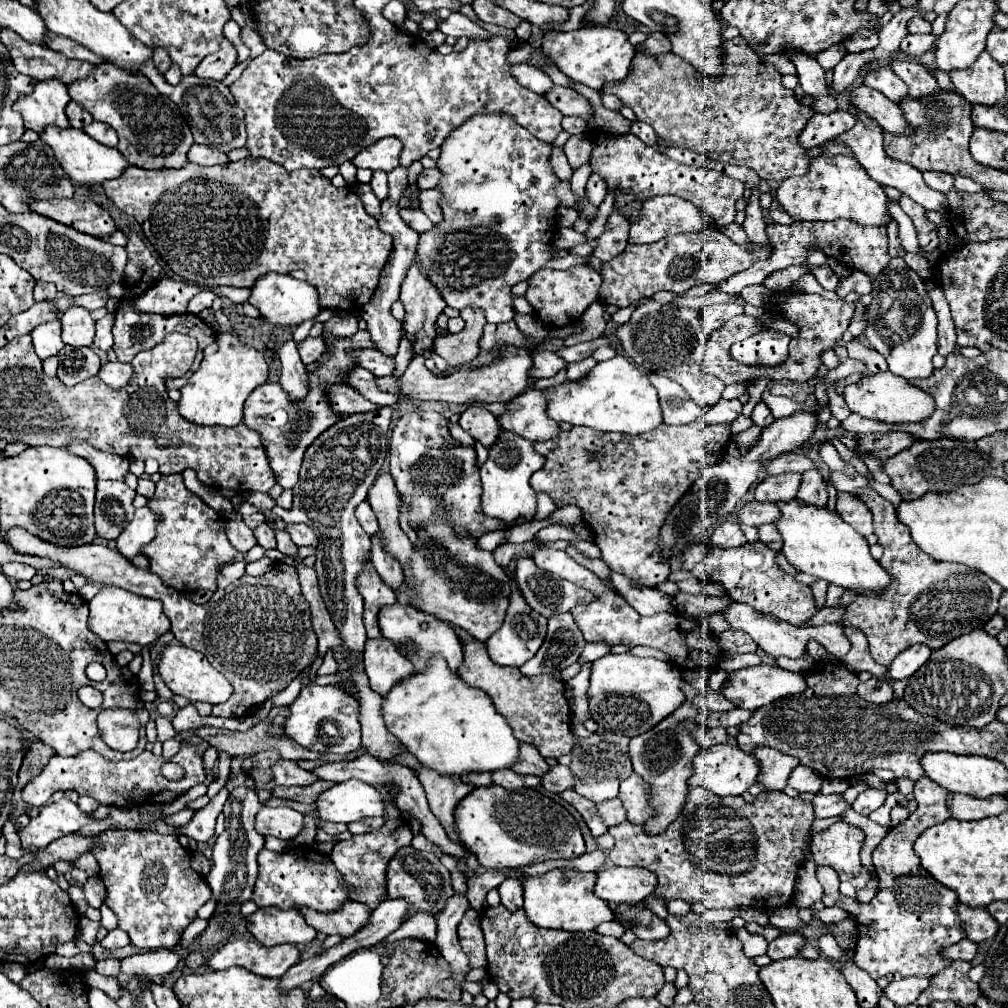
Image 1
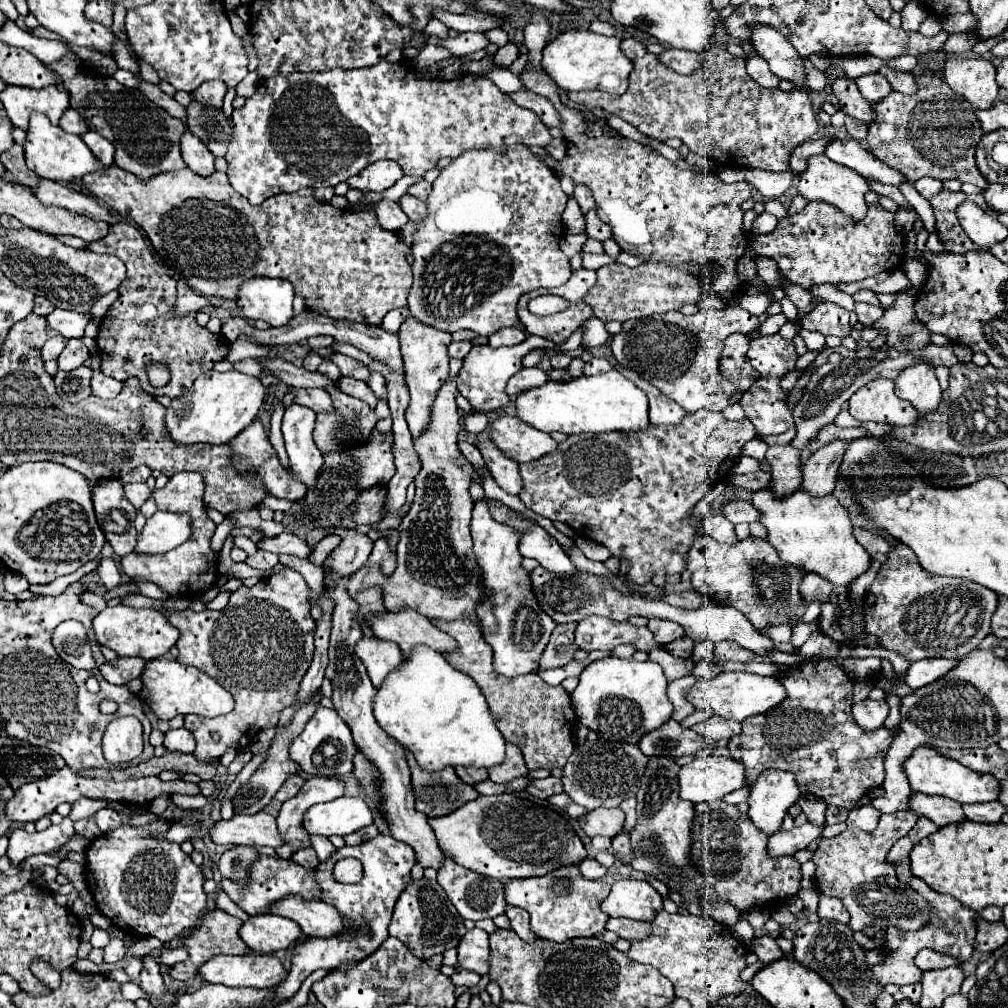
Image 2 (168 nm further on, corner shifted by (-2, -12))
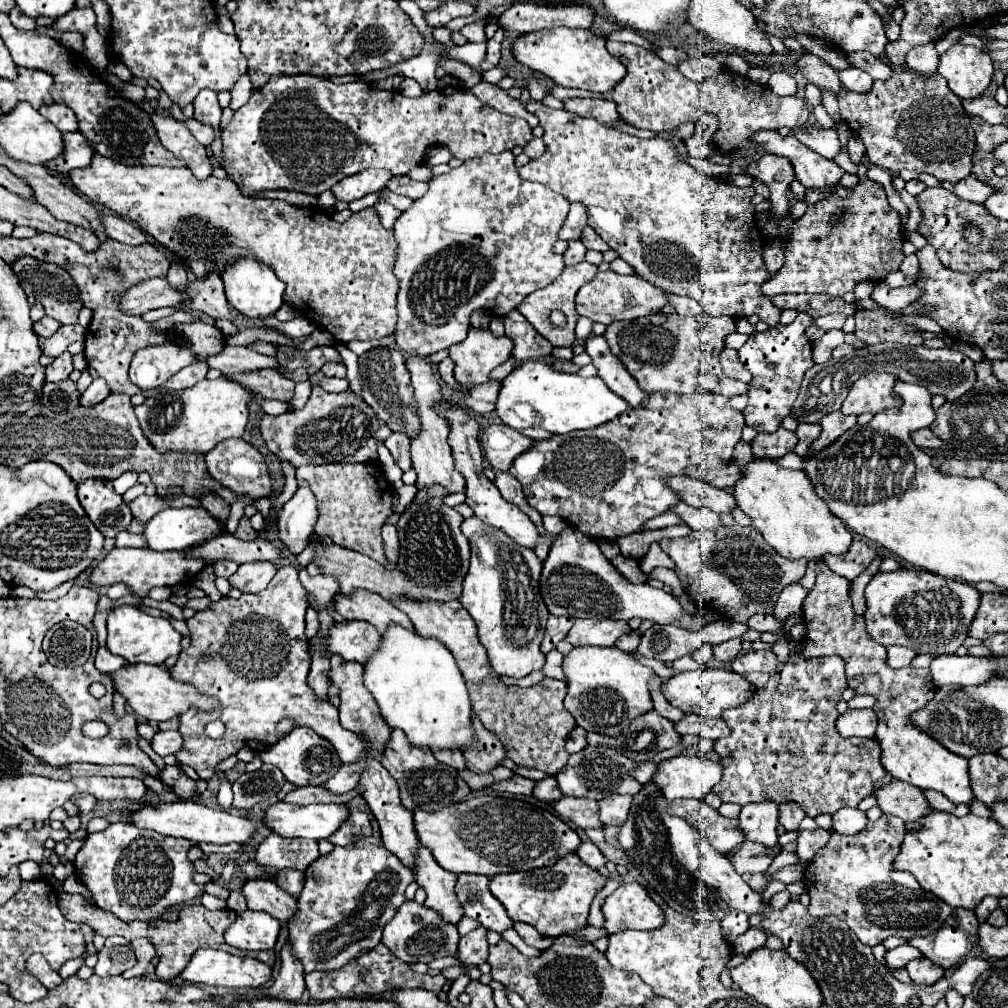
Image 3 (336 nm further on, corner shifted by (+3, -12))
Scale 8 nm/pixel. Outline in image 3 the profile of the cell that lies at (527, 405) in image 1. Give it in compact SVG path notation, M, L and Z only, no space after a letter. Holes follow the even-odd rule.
M492 424L484 428L480 436L480 446L494 470L508 470L516 456L534 446L534 440L520 434L518 430L512 430L506 424Z

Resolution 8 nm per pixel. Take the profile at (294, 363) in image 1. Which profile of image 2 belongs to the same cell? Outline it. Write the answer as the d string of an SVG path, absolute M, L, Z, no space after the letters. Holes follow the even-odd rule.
M291 404L283 416L283 438L285 448L291 460L291 470L307 486L307 490L315 488L317 476L323 468L323 454L315 448L313 442L313 426L315 412L311 408L303 408L299 404Z

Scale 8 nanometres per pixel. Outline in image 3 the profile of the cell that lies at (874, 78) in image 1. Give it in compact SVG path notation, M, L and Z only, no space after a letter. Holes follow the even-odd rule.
M848 68L848 70L838 70L838 76L842 80L842 84L848 88L848 90L854 90L854 92L870 92L870 86L872 86L872 78L858 70L858 68Z

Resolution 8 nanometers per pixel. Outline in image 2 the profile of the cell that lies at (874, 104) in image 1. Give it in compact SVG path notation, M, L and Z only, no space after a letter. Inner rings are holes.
M841 76L841 78L835 78L831 84L829 84L831 92L837 96L839 100L839 106L841 110L851 116L851 118L857 118L865 124L869 124L873 120L873 112L871 112L871 104L867 100L863 100L861 92L857 90L855 82Z

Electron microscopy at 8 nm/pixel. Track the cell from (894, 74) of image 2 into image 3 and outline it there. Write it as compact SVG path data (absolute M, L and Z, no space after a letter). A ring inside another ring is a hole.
M852 52L846 56L856 68L868 72L874 80L888 80L894 74L894 68L888 62L884 62L882 58L870 54L870 52Z

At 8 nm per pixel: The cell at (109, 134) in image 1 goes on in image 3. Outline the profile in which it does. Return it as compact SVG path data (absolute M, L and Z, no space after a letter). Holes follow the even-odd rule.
M66 132L64 142L66 142L64 154L58 160L52 160L48 164L48 170L58 170L60 174L68 174L74 168L88 168L92 164L94 150L80 132Z

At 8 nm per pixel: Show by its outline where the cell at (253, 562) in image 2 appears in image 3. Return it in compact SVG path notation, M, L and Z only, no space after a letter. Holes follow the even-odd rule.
M246 562L228 580L242 592L260 592L274 578L276 566L272 562Z

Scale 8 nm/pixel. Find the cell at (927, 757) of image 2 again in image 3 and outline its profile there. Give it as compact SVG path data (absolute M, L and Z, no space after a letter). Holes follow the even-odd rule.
M824 562L816 564L816 586L810 590L802 604L802 616L808 630L806 640L800 646L802 656L824 656L836 654L846 662L846 678L848 686L856 694L872 694L876 696L874 712L878 716L876 738L882 748L882 766L886 772L904 780L922 790L938 790L954 804L972 802L976 796L970 786L970 772L966 766L966 758L946 750L940 742L934 742L928 734L920 732L908 722L910 712L926 706L934 696L934 684L930 680L930 672L926 668L900 668L894 670L886 664L886 648L876 644L866 632L866 624L852 612L850 602L850 584L846 578L830 572Z

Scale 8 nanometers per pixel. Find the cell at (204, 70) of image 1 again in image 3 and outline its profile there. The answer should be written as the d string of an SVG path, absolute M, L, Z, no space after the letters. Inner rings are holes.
M204 88L194 100L194 118L206 126L220 126L220 116L222 116L222 108L218 104L216 92Z

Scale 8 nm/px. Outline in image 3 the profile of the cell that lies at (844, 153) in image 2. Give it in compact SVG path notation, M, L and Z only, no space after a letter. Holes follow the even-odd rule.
M798 128L796 134L794 134L802 144L808 144L810 150L818 152L820 156L824 158L834 158L840 150L842 150L842 144L838 140L838 134L836 130L824 130L824 128Z

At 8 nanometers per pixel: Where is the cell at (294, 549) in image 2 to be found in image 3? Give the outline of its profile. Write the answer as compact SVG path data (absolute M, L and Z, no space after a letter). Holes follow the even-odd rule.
M224 532L216 538L200 544L198 548L188 548L188 552L196 558L206 560L206 564L216 562L216 560L234 560L236 564L244 564L244 562L256 562L256 560L274 562L280 558L282 548L270 540L260 540L260 538L238 540Z

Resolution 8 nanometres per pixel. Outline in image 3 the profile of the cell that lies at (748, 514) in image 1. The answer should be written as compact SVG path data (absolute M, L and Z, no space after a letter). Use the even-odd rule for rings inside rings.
M670 478L670 488L674 488L680 498L690 506L704 506L716 514L730 514L736 508L736 500L730 492L712 488L700 478Z

